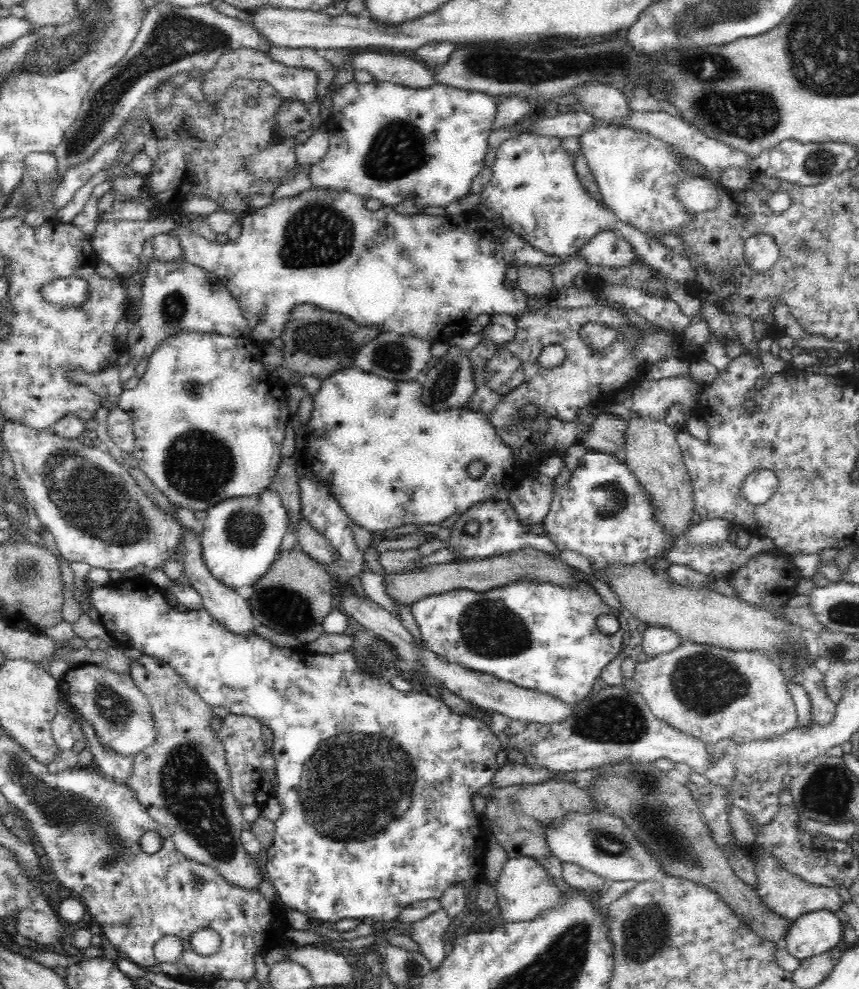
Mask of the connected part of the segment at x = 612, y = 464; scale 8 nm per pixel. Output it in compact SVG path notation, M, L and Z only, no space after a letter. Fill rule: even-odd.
M588 451L579 458L570 482L560 487L553 496L543 522L545 532L559 553L568 549L599 566L636 566L638 562L658 557L675 546L664 527L654 519L656 513L650 495L644 491L620 454Z

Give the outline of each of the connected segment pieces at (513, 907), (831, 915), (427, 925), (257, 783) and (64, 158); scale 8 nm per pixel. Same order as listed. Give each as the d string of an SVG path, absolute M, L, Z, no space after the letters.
M530 857L509 858L496 876L494 886L497 894L497 905L504 921L528 922L542 911L555 909L563 905L563 898L554 878L543 865Z
M817 910L800 915L785 934L786 950L794 959L832 951L843 935L843 925L834 912Z
M444 908L430 913L424 920L412 923L411 938L414 942L420 944L423 955L428 959L431 970L440 968L444 962L444 934L452 929L455 921L448 915Z
M229 713L221 719L221 728L216 732L216 737L222 743L226 765L231 775L231 791L240 808L254 806L262 810L268 800L277 795L278 779L272 746L266 747L262 739L262 723L251 716Z
M151 2L148 14L146 14L146 18L144 18L144 22L142 24L142 28L140 28L140 34L138 34L138 38L134 44L132 44L132 48L128 50L127 56L124 56L122 60L119 60L118 66L114 66L114 68L110 68L110 70L106 70L104 74L100 74L96 80L94 80L94 84L92 84L92 88L90 88L90 92L86 95L86 98L83 98L83 103L81 104L81 109L79 110L79 115L76 117L76 120L72 123L72 126L65 132L64 140L62 140L62 144L56 148L54 152L54 156L58 159L58 172L59 172L59 179L54 184L56 187L60 179L62 178L62 174L68 170L68 168L72 168L74 164L78 164L78 162L89 160L91 157L94 157L94 154L98 153L99 149L102 149L104 144L107 141L110 141L116 130L120 130L120 126L122 126L122 122L128 118L128 114L134 110L134 108L138 107L141 104L142 97L153 91L155 88L160 86L160 83L168 80L172 75L179 74L184 71L190 71L194 68L200 69L200 73L204 76L205 73L208 73L216 64L216 60L222 57L227 51L240 49L240 48L250 48L252 50L260 51L262 53L269 52L269 43L266 40L260 38L260 34L254 29L254 26L250 26L250 24L244 24L244 22L240 22L240 20L236 18L229 18L228 16L224 16L224 14L219 14L216 11L213 11L207 7L200 7L200 6L192 6L188 8L172 6L170 4L165 4L164 2Z

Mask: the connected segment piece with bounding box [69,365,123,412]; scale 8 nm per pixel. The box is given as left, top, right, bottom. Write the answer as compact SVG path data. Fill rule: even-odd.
M110 365L98 374L84 373L82 369L76 369L69 378L82 384L87 384L90 390L95 391L102 401L104 407L110 412L114 410L119 403L119 398L122 392L122 383L119 379L120 369Z

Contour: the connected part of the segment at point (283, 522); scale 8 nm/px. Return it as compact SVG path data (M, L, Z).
M268 486L267 490L252 497L229 497L207 512L201 538L205 566L214 578L228 588L252 587L268 573L280 553L285 534L289 532L289 513L283 506L280 494Z

